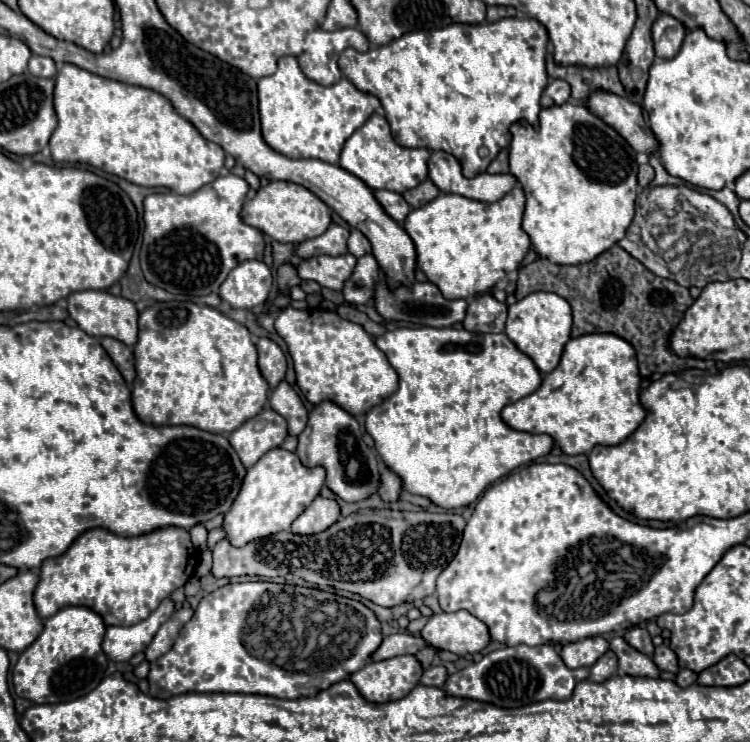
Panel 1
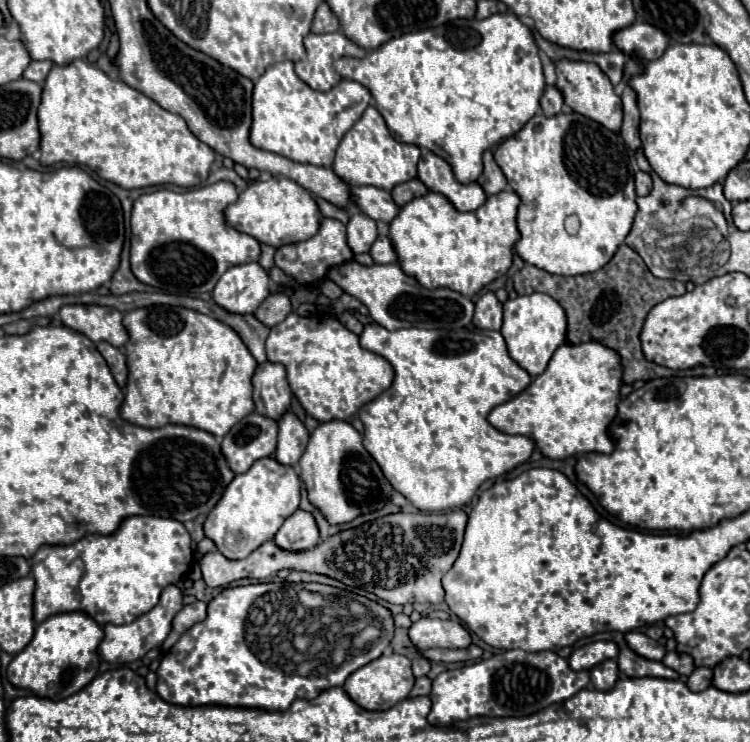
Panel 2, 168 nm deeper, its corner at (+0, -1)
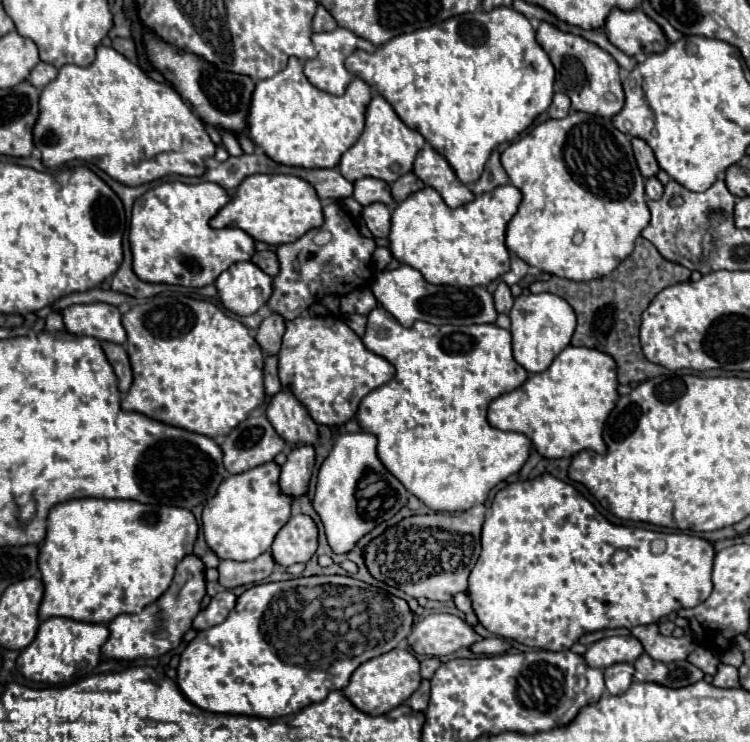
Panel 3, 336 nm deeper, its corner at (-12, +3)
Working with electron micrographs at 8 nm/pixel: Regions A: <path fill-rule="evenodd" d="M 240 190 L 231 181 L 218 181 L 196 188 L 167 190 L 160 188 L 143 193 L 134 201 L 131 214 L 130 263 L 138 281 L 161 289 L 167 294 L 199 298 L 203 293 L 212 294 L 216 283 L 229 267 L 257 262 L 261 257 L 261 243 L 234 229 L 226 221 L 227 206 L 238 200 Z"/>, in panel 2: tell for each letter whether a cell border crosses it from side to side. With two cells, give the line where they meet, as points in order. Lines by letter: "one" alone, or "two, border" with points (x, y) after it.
A: one

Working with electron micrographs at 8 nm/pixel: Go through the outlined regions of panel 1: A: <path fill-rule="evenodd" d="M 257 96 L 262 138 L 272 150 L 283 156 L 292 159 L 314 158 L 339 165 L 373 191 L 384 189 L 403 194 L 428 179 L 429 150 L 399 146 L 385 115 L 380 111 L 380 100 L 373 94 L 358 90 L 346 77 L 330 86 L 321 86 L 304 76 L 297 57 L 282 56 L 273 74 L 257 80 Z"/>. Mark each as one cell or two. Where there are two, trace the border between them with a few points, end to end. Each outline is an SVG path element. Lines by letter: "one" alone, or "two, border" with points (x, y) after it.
A: two, border (379, 111), (375, 111), (343, 142), (338, 157), (339, 164)

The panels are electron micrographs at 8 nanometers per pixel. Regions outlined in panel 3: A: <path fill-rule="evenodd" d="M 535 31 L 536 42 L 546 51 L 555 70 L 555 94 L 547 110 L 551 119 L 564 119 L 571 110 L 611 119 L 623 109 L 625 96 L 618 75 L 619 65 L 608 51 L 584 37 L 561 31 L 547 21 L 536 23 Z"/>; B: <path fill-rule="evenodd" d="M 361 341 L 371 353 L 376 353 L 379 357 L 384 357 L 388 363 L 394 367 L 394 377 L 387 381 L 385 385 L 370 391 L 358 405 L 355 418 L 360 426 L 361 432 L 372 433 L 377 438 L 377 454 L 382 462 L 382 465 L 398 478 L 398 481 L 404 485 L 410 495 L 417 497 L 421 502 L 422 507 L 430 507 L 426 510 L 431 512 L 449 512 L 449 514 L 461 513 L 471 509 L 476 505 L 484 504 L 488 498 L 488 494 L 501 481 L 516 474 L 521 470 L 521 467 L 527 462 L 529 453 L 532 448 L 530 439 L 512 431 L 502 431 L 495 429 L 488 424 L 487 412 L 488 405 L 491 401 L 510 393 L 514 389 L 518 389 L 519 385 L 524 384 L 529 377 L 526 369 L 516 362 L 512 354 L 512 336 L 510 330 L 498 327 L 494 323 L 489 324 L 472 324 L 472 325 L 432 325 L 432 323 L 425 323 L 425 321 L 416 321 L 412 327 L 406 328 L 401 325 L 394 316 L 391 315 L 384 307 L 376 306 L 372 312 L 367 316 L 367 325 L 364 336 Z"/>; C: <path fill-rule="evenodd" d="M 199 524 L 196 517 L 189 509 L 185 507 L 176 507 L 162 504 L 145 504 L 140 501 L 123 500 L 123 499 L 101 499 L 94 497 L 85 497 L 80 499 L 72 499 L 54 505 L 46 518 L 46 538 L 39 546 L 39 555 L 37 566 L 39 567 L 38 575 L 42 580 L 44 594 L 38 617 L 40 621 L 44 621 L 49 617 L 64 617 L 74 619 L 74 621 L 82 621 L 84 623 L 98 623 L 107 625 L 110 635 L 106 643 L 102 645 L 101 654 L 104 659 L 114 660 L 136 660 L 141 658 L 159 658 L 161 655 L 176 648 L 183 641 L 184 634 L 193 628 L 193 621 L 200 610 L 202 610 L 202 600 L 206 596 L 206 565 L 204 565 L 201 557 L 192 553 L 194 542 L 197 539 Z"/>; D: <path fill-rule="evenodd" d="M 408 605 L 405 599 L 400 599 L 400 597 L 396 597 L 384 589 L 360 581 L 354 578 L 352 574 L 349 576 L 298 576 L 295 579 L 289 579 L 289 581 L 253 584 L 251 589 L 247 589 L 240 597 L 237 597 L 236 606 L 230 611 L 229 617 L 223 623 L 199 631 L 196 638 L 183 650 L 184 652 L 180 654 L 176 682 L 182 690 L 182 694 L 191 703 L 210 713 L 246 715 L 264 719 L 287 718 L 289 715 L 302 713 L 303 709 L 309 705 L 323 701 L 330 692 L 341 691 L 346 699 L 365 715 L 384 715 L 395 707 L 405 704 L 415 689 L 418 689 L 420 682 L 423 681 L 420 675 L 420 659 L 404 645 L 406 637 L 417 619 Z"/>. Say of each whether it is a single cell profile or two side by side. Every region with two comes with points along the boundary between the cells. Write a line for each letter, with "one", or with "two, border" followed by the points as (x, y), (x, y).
A: two, border (555, 92), (561, 91), (569, 98), (571, 109)
B: one
C: two, border (191, 553), (177, 563), (172, 580), (161, 595), (138, 612), (118, 614), (107, 626)
D: two, border (403, 645), (398, 645), (362, 662), (351, 673), (346, 686), (340, 690)

